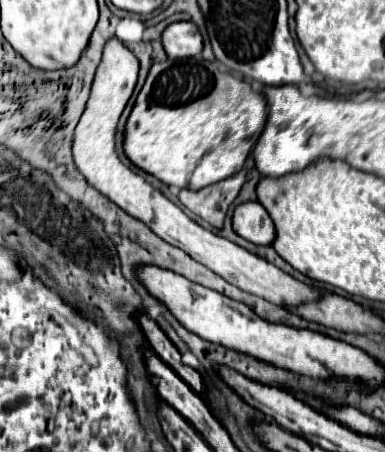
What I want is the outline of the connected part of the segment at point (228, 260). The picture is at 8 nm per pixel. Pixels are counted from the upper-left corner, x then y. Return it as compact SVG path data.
M117 36L109 38L107 44L103 46L103 56L93 78L87 108L75 128L75 138L73 138L73 158L81 174L87 178L87 182L103 196L107 196L111 202L115 202L121 210L125 210L129 216L149 226L159 238L181 248L185 254L189 254L193 260L201 262L203 266L211 268L229 284L249 294L261 296L267 302L283 308L317 300L318 288L299 282L291 276L283 276L283 270L277 270L277 266L271 266L269 262L257 258L255 254L249 254L245 248L213 234L211 230L201 228L191 218L187 218L187 214L179 206L167 200L151 184L147 184L139 174L123 166L123 162L117 158L115 152L115 126L119 122L119 116L127 100L133 94L133 88L137 84L137 72L139 72L139 60L135 58L135 54L129 52L129 48Z

